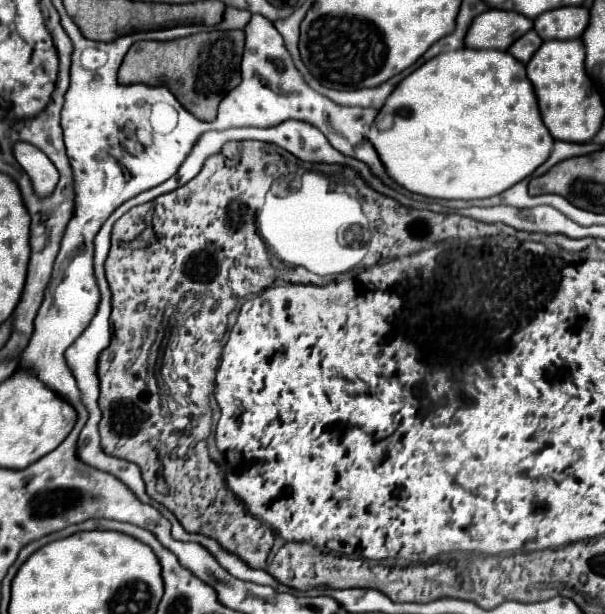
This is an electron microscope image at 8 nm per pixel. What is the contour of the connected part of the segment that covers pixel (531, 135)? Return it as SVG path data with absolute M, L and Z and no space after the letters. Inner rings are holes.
M467 47L441 53L441 55L433 57L431 61L423 63L421 67L417 67L387 97L385 105L381 107L381 111L377 113L377 117L371 125L369 141L375 147L375 151L379 153L379 159L383 163L383 167L387 169L387 175L397 185L401 185L403 189L407 189L411 193L417 193L417 195L423 195L423 197L431 197L431 199L485 199L485 197L499 195L499 193L507 191L509 187L513 187L515 183L519 183L521 179L529 177L551 155L553 141L551 141L551 135L547 135L547 129L543 127L543 121L539 119L539 107L535 107L535 93L531 91L531 83L525 77L523 67L525 65L519 63L515 57L511 57L507 51L467 49Z

